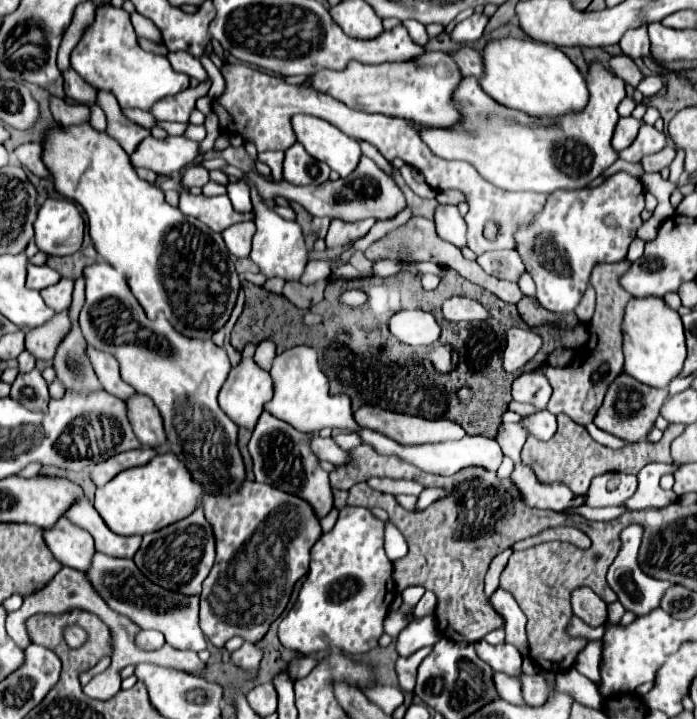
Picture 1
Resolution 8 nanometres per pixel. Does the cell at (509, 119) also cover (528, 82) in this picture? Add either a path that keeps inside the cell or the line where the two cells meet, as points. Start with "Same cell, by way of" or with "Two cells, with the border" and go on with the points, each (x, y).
Two cells, with the border (481, 88), (499, 104), (504, 104), (516, 111), (524, 112), (524, 115), (532, 116), (534, 119), (548, 119), (549, 122), (553, 122)

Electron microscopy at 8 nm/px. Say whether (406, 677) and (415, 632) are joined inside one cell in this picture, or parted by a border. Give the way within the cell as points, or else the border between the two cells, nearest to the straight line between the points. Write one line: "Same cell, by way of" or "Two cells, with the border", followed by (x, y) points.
Two cells, with the border (398, 657), (409, 657), (411, 656), (411, 654), (414, 654), (415, 652), (421, 650), (421, 648), (432, 647)

